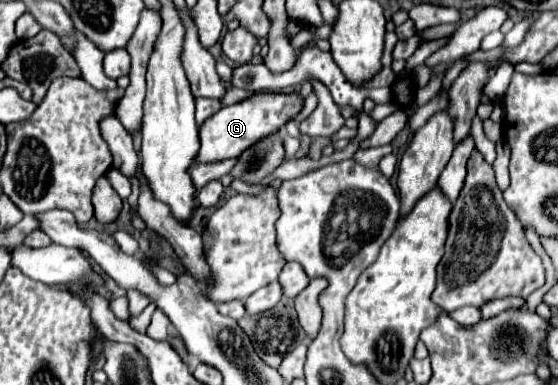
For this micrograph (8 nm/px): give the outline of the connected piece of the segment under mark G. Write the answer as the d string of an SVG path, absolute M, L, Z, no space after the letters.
M254 93L248 99L222 107L216 115L212 115L202 127L200 127L200 153L196 161L222 161L240 157L242 151L250 149L256 141L262 141L264 137L270 137L278 133L288 121L296 119L296 115L302 111L304 99L300 93Z

